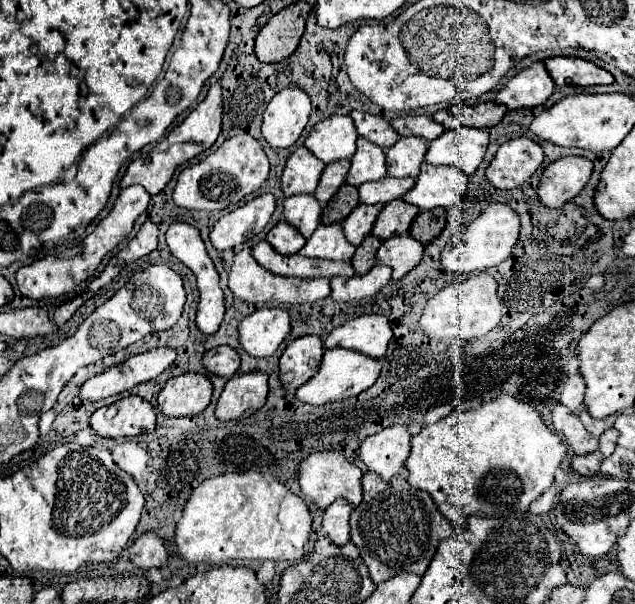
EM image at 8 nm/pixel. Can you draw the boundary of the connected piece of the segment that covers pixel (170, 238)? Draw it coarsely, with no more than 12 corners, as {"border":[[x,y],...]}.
{"border":[[188,223],[166,231],[170,253],[198,281],[196,325],[204,335],[224,319],[218,271],[200,231]]}

